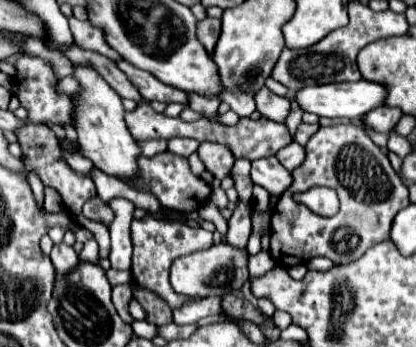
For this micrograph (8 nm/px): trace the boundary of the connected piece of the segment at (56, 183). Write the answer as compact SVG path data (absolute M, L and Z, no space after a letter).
M25 125L25 127L17 133L17 137L19 137L19 143L21 143L23 153L25 153L25 157L23 157L25 169L27 169L27 171L37 169L37 173L39 173L43 185L53 187L53 189L61 195L63 205L65 205L65 211L71 215L71 219L73 219L77 225L81 225L81 227L85 227L85 229L89 229L89 231L93 233L95 241L99 243L99 257L101 257L101 259L107 259L107 257L109 257L109 229L107 229L103 223L91 221L91 219L87 219L87 217L81 213L83 203L97 195L95 183L93 183L87 175L73 171L73 169L63 161L59 141L54 132L46 125Z

